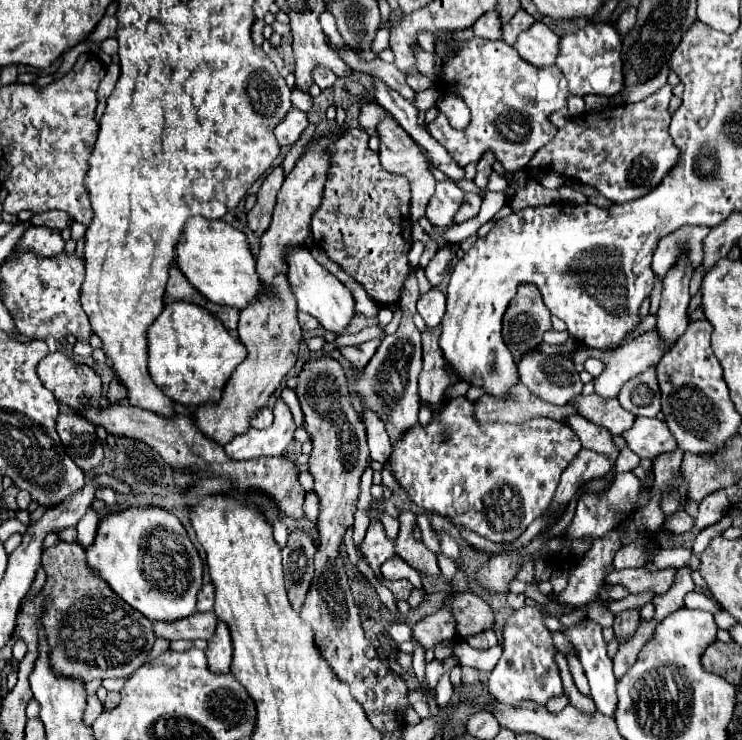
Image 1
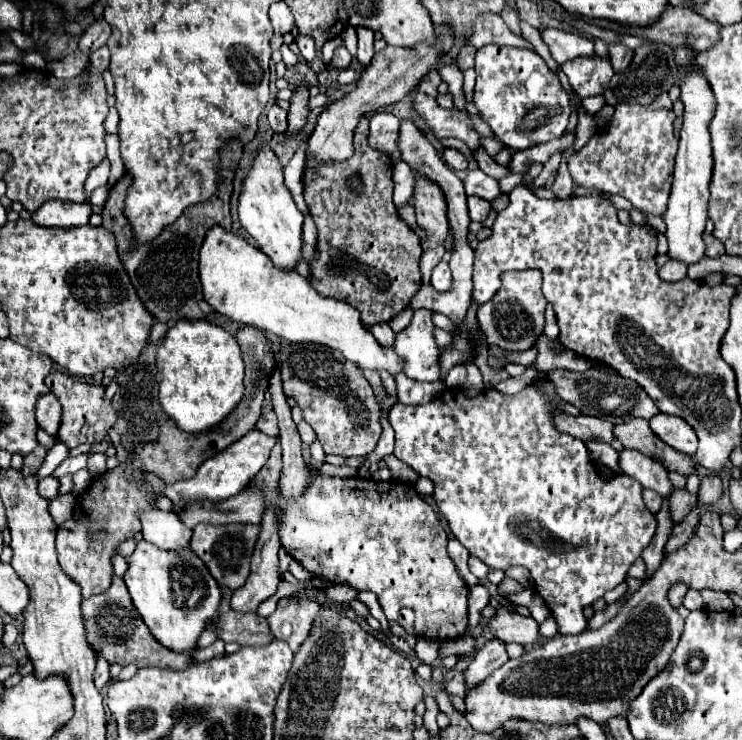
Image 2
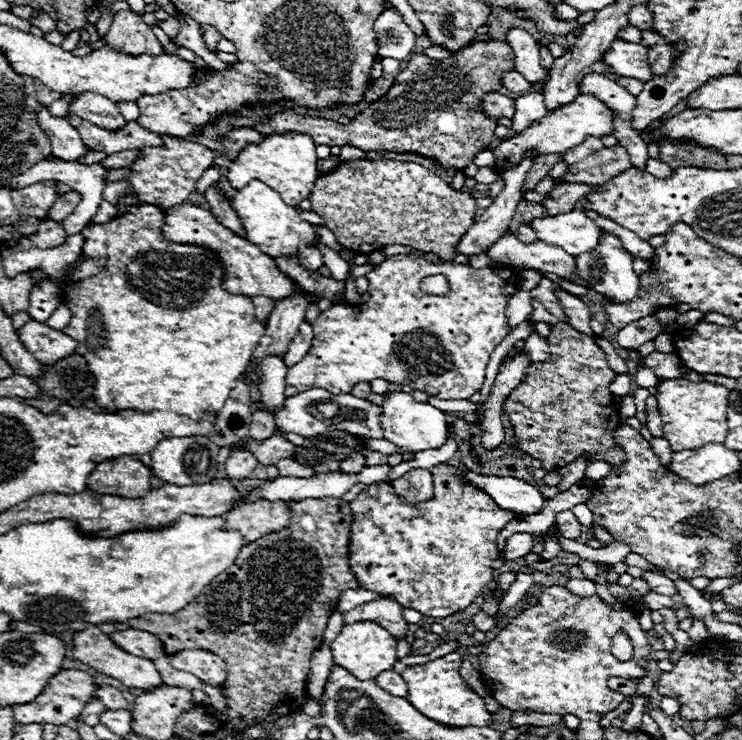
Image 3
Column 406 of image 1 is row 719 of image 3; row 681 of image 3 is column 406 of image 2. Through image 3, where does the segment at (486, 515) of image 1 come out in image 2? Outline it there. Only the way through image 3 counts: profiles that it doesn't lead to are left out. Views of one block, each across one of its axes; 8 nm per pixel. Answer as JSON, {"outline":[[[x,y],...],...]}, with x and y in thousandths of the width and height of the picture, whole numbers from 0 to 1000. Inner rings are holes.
{"outline":[[[733,514],[728,522],[709,522],[704,530],[698,530],[693,535],[682,535],[682,532],[660,524],[660,527],[650,527],[642,538],[628,538],[623,527],[601,527],[601,530],[596,530],[596,535],[588,535],[580,546],[550,549],[550,546],[534,543],[531,551],[526,554],[523,568],[534,584],[531,616],[539,619],[542,624],[547,624],[550,630],[555,630],[566,643],[574,643],[585,651],[588,681],[590,681],[596,697],[604,703],[609,722],[623,732],[623,738],[628,738],[636,751],[647,754],[660,768],[671,768],[671,770],[682,770],[687,765],[712,768],[714,778],[720,784],[722,800],[733,808],[736,819],[747,830],[747,835],[755,846],[755,854],[757,857],[782,857],[790,851],[790,835],[784,830],[784,822],[798,816],[801,811],[811,808],[814,800],[825,797],[836,786],[841,786],[846,768],[854,762],[854,757],[863,754],[868,741],[881,727],[884,700],[873,692],[873,686],[865,678],[865,654],[860,654],[860,649],[854,649],[849,643],[827,643],[825,649],[814,649],[806,641],[803,627],[795,622],[790,600],[779,592],[760,586],[760,584],[752,584],[747,578],[747,565],[752,559],[757,559],[757,554],[752,551],[755,541],[757,538],[752,535],[752,530],[741,514]]]}

